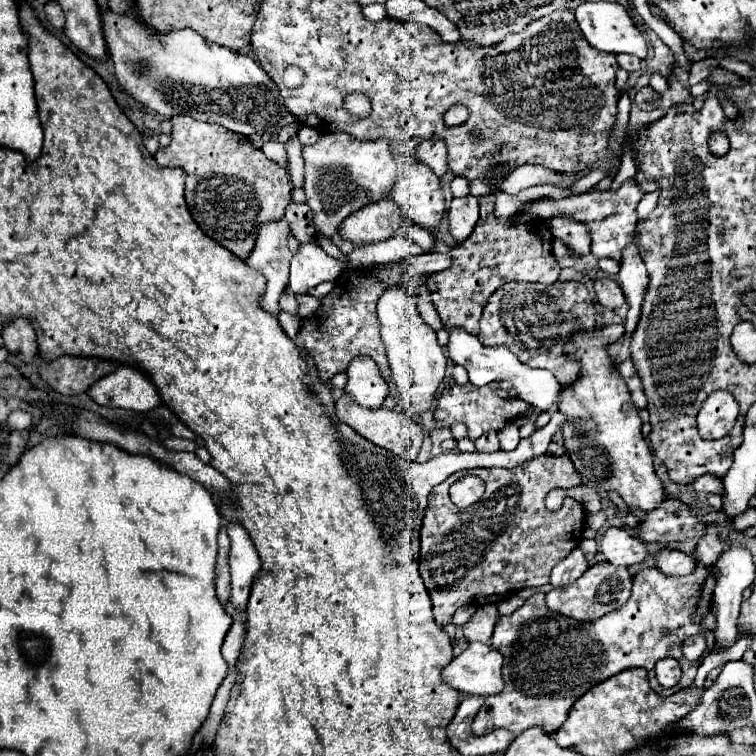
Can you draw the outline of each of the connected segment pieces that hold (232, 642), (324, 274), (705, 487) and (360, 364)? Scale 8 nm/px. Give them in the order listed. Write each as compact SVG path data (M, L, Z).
M236 620L232 624L230 632L226 634L224 646L221 648L222 656L228 662L229 666L232 666L240 655L240 650L242 650L242 634L244 634L244 626Z
M318 242L300 244L290 260L290 290L294 294L310 294L314 286L326 280L336 280L342 272L342 264L330 258Z
M705 474L697 478L692 483L692 486L696 491L704 493L713 493L722 495L724 491L722 479L716 478L711 474Z
M356 356L348 366L348 384L346 392L364 408L378 408L384 404L384 398L388 396L388 382L380 378L380 370L376 368L376 362L370 356Z

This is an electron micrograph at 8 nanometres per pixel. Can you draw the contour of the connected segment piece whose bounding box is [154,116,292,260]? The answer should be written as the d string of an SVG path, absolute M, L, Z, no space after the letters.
M190 116L172 118L172 142L154 154L160 166L180 166L186 172L186 204L194 222L212 240L234 252L240 260L246 260L254 248L260 224L284 218L284 208L290 202L290 176L276 162L268 160L258 148L250 144L246 136L226 130L220 124L196 122Z

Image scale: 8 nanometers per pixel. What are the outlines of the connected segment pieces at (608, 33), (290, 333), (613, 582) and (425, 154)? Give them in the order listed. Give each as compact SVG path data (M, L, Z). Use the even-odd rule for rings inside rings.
M584 2L576 8L574 14L576 14L578 26L580 26L584 38L596 50L612 52L612 54L626 52L626 54L636 54L638 58L646 58L646 40L642 38L640 30L636 28L636 24L632 22L632 18L628 16L628 12L622 4L618 4L618 2Z
M280 312L278 320L280 320L280 326L284 328L286 336L294 340L294 338L296 338L296 334L298 334L298 330L300 330L300 324L302 324L302 320L300 320L298 316L292 316L292 314L286 314L286 312Z
M596 562L574 584L562 586L562 588L552 588L546 594L546 606L568 618L588 622L588 620L602 618L604 614L622 608L626 604L626 600L630 598L630 586L632 586L632 576L630 576L628 568L612 566L608 562Z
M432 138L432 140L424 140L418 150L416 150L416 160L424 162L426 166L430 166L436 176L442 176L448 170L448 148L440 138Z

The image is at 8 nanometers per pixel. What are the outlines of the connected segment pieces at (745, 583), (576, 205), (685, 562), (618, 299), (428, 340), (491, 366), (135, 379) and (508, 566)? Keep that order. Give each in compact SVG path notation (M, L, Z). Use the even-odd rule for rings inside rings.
M732 544L730 550L726 550L718 562L712 568L714 576L718 578L718 584L714 588L714 612L716 612L716 628L712 628L714 634L714 650L724 652L728 650L736 638L738 638L738 614L740 614L740 604L742 604L742 592L752 584L754 580L754 562L752 554L746 550L746 546L736 546Z
M628 178L618 190L598 190L594 186L582 194L560 198L552 202L552 206L548 204L546 212L548 216L572 218L572 220L580 220L582 224L586 224L590 238L592 238L592 254L596 258L614 258L620 262L624 248L632 242L632 234L634 234L632 230L636 228L636 222L638 222L636 204L642 200L642 196L644 192L638 186L636 178Z
M664 548L656 554L656 568L666 576L686 576L694 570L694 560L680 550Z
M600 278L594 282L594 290L596 290L596 298L602 306L616 310L618 306L624 304L624 292L620 288L620 284L612 278Z
M404 286L388 288L378 300L378 320L382 324L382 342L386 346L388 364L396 382L396 392L404 412L418 420L416 414L430 410L434 392L446 374L446 356L438 344L436 332L422 320L418 312L418 296L412 296Z
M452 328L450 330L450 340L448 340L448 358L456 364L462 364L468 370L470 382L476 386L486 386L490 382L502 382L508 380L512 382L512 388L518 390L518 396L528 402L530 406L538 408L538 410L550 410L562 394L562 386L560 382L554 378L552 372L548 370L534 370L526 364L522 364L508 348L504 346L484 346L480 344L480 340L476 336L472 336L470 332L464 332L464 328Z
M120 364L112 374L98 380L90 390L90 398L108 408L126 408L134 412L150 412L162 404L152 378L136 366Z
M568 454L562 456L536 456L528 460L522 466L516 468L474 468L474 470L460 470L452 476L448 476L442 484L434 486L428 496L428 508L422 522L422 548L420 548L420 574L426 584L426 590L432 598L434 606L434 620L442 626L452 622L454 612L464 604L484 606L484 604L496 604L500 598L506 598L508 594L516 592L518 588L540 588L550 582L550 570L564 560L572 548L578 546L578 540L582 538L582 526L586 520L584 506L574 498L564 498L564 506L556 512L548 512L544 506L544 496L552 488L574 488L582 484L582 476L576 472L572 460ZM464 474L476 474L484 480L486 492L484 498L478 500L470 508L456 508L448 496L448 484L456 482Z

